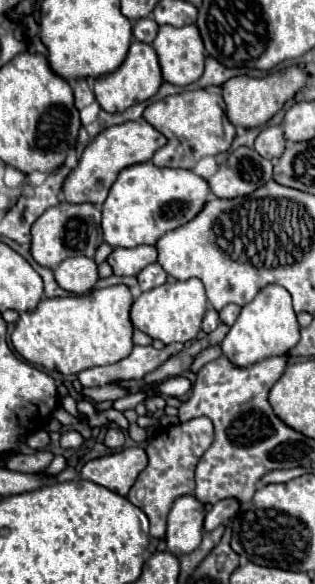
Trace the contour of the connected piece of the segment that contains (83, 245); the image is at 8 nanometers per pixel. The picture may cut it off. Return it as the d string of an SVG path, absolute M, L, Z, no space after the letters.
M60 202L58 206L48 208L34 224L32 224L32 246L30 254L32 258L50 270L58 266L58 262L70 258L70 256L88 256L94 258L94 252L98 248L98 234L100 234L100 210L94 204L70 204Z

